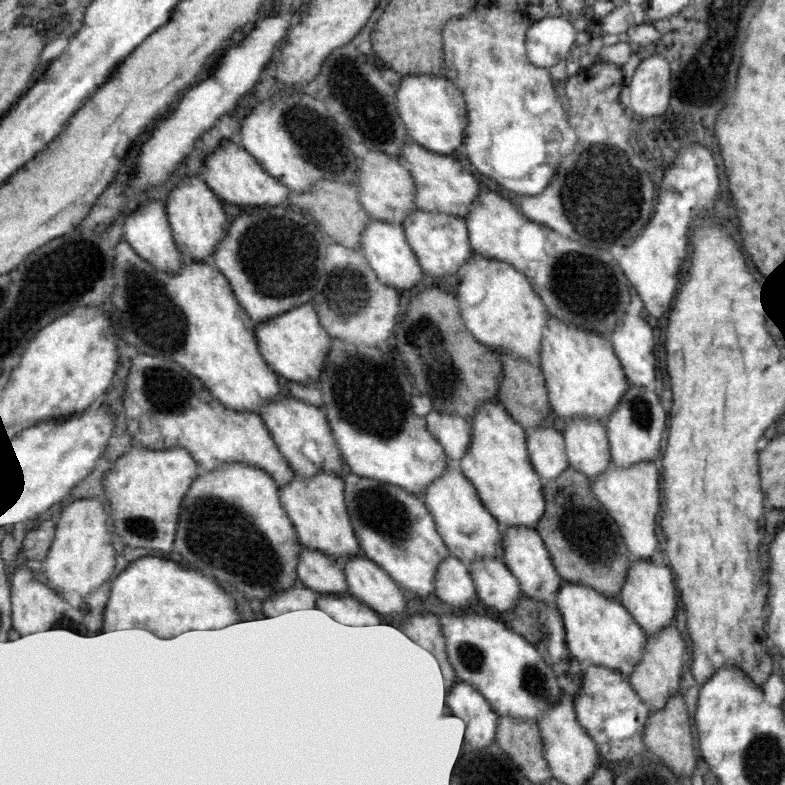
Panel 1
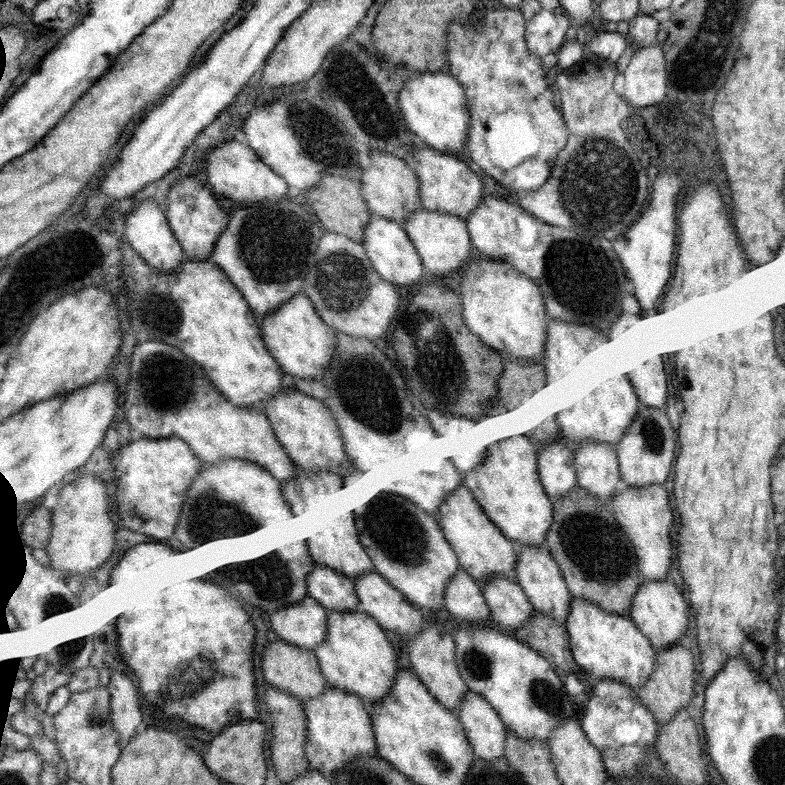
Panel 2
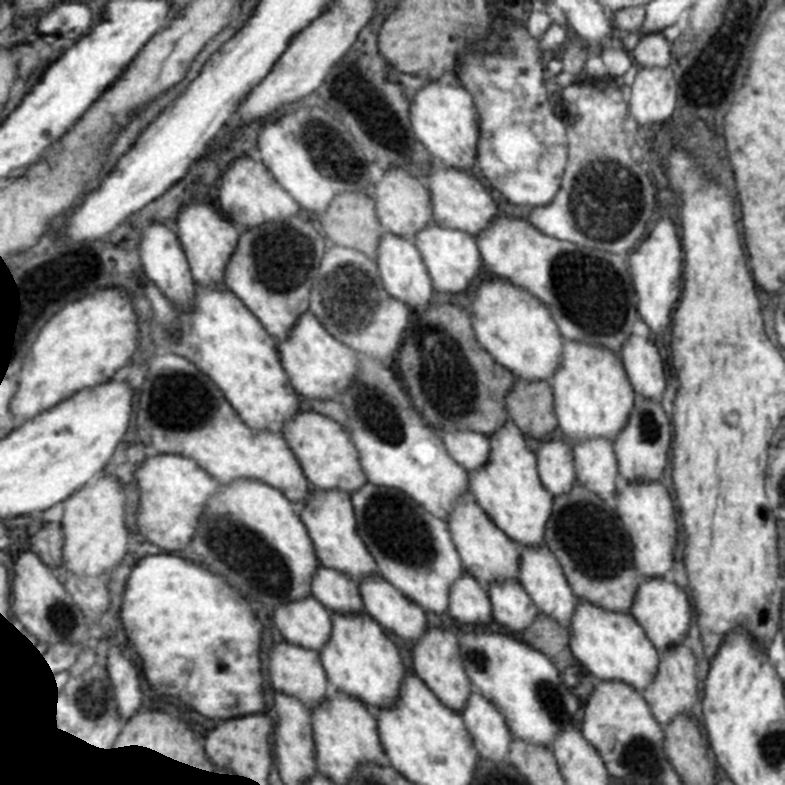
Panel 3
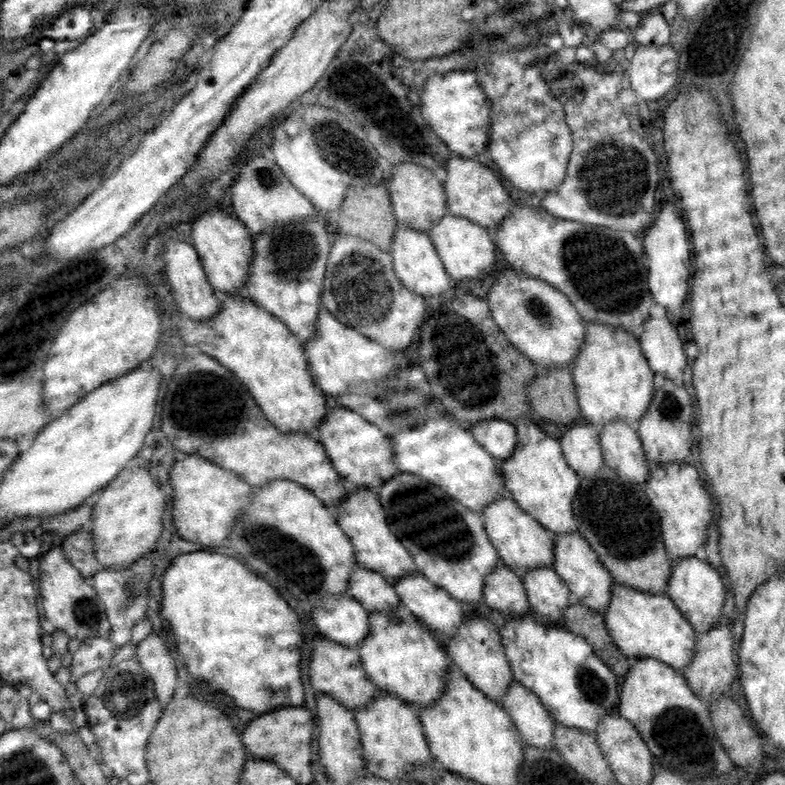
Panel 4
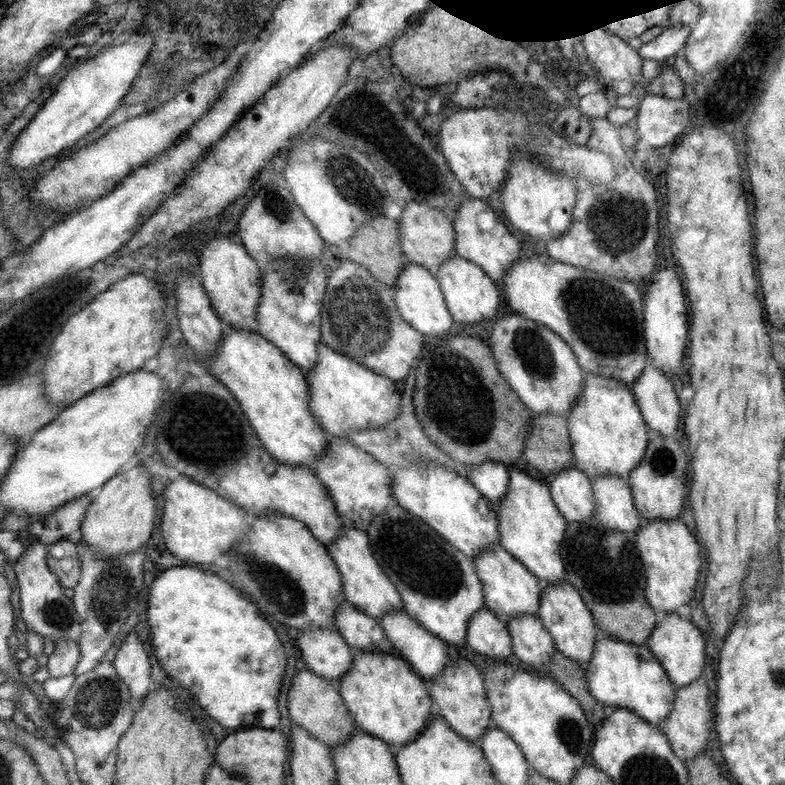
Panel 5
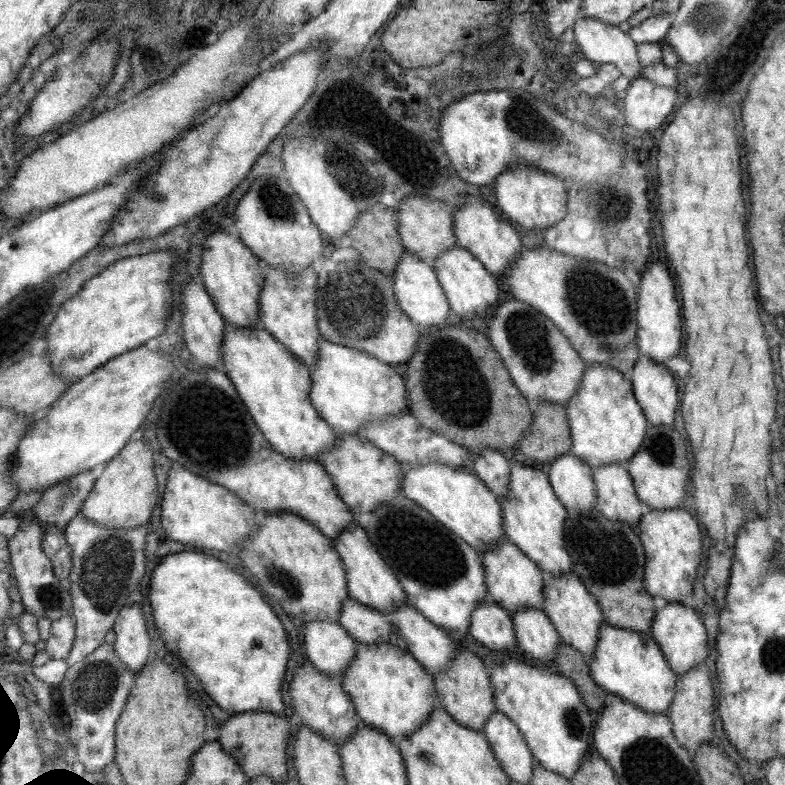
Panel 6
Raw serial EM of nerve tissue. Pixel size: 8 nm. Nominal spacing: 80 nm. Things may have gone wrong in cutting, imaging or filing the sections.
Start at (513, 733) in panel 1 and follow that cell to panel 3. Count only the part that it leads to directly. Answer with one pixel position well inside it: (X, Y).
(536, 763)

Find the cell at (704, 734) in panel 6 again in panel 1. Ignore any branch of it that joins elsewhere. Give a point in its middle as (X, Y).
(658, 676)

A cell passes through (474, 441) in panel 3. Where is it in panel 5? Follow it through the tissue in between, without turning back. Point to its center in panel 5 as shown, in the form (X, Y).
(492, 479)

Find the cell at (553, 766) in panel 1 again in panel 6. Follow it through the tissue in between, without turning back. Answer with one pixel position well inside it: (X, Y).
(596, 783)

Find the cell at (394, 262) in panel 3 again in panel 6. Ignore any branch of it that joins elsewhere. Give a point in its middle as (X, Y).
(420, 294)

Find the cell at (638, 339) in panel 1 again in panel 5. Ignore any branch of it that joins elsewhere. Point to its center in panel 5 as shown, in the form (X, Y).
(660, 408)

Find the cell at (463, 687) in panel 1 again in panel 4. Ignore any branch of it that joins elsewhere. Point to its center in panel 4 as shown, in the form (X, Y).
(534, 722)

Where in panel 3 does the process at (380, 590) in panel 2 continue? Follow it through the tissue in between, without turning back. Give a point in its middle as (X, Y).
(383, 601)

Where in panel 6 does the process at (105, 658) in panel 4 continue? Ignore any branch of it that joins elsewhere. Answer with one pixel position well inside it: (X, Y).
(64, 635)

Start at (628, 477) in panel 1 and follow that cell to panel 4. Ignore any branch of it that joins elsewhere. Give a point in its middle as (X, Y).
(686, 511)

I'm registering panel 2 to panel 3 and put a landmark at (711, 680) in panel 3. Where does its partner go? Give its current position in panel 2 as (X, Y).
(714, 687)

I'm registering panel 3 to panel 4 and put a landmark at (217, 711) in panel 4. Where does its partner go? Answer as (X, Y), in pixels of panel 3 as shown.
(183, 714)

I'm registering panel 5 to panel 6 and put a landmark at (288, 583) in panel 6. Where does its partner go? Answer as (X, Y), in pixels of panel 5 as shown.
(293, 598)

